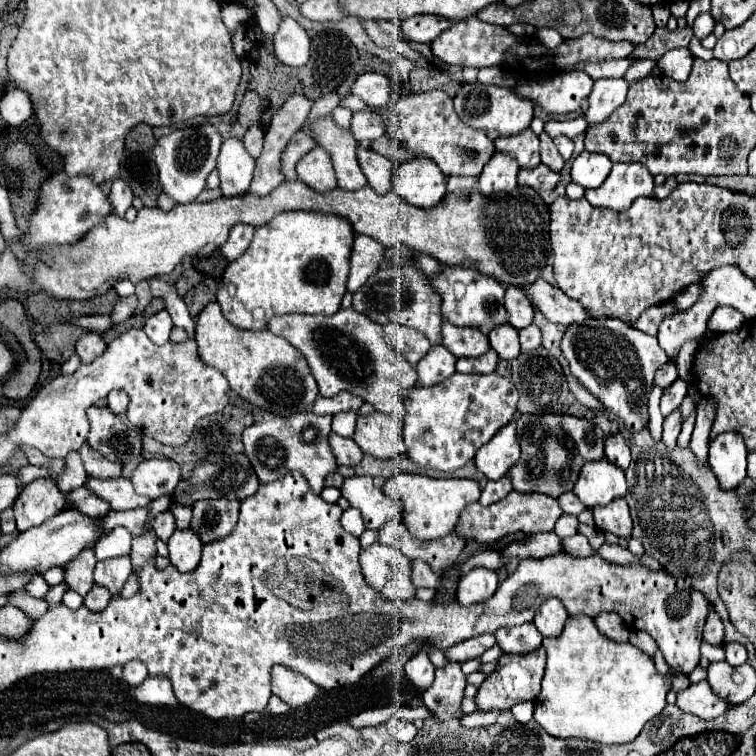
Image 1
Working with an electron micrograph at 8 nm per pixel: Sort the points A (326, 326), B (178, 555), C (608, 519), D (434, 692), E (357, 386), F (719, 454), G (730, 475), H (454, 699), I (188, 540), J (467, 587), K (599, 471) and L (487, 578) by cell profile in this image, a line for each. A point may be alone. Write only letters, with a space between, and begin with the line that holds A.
A E
B I
C
D H
F G
J L
K

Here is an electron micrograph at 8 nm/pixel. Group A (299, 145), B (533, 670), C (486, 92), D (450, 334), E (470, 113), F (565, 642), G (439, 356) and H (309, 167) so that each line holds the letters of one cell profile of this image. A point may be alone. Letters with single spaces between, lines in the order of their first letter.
A
B
C E
D
F
G
H

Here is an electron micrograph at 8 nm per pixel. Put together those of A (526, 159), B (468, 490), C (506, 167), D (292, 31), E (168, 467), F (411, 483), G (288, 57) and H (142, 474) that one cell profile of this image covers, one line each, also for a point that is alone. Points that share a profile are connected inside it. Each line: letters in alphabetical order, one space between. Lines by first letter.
A
B F
C
D G
E H

